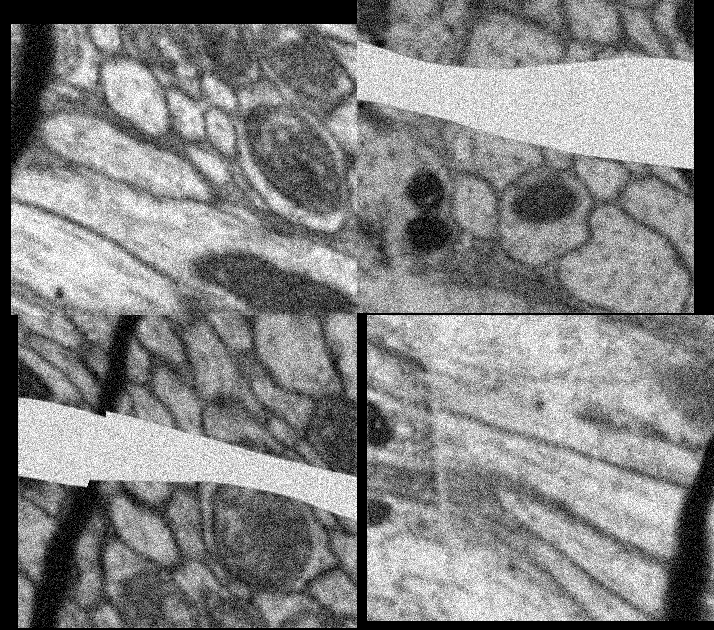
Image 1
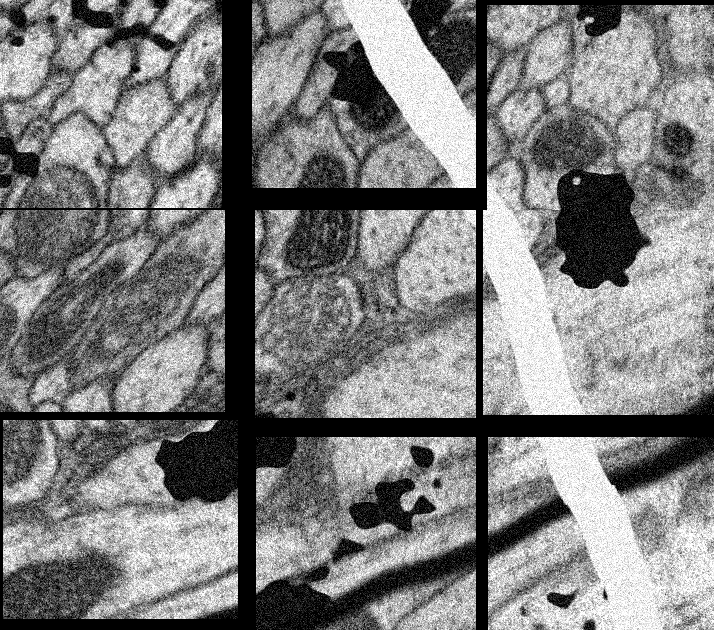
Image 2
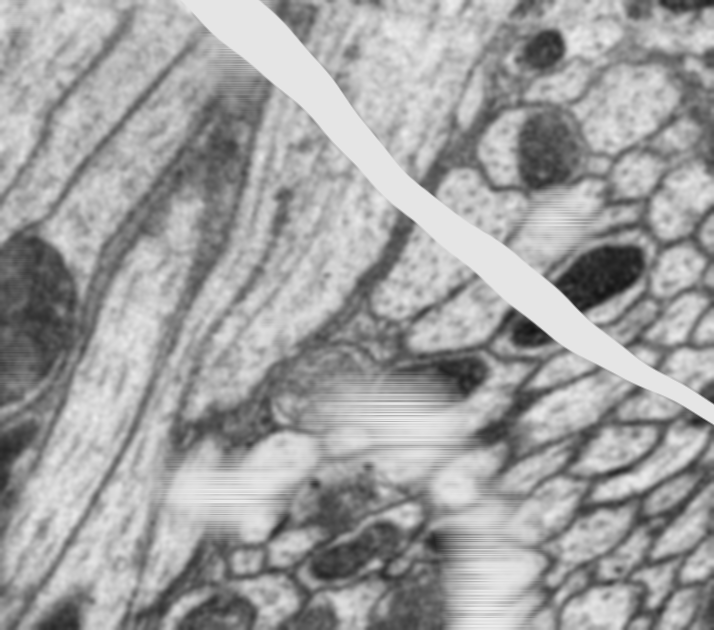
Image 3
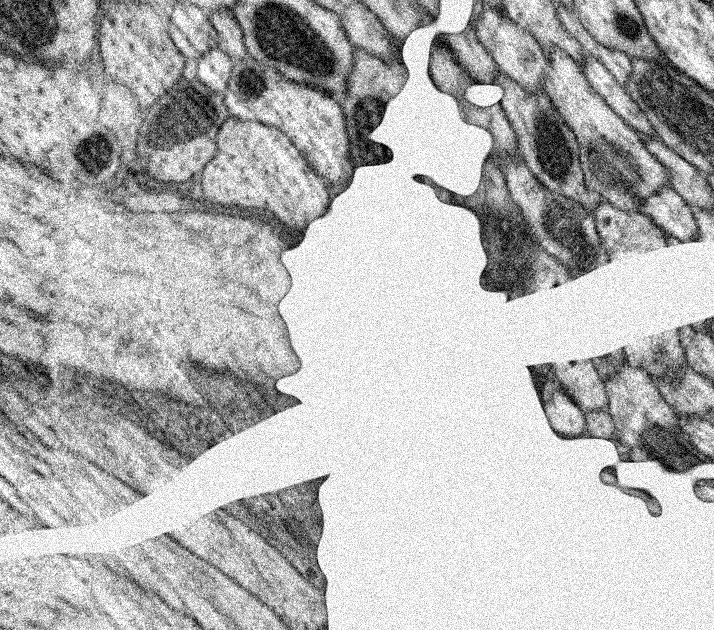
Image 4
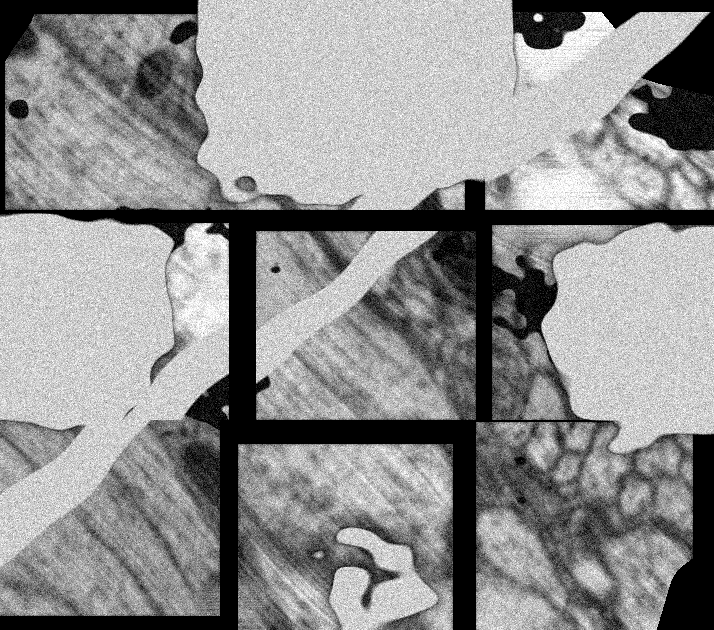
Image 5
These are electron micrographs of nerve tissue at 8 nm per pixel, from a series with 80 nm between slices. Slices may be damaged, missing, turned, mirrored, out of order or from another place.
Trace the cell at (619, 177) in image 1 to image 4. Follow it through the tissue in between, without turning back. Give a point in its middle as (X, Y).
(215, 68)

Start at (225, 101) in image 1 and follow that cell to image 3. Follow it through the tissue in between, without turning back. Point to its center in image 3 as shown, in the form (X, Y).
(287, 548)

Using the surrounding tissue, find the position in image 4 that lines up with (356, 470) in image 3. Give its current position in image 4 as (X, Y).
(495, 260)

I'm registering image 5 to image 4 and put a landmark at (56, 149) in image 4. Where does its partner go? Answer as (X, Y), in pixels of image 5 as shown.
(126, 63)

